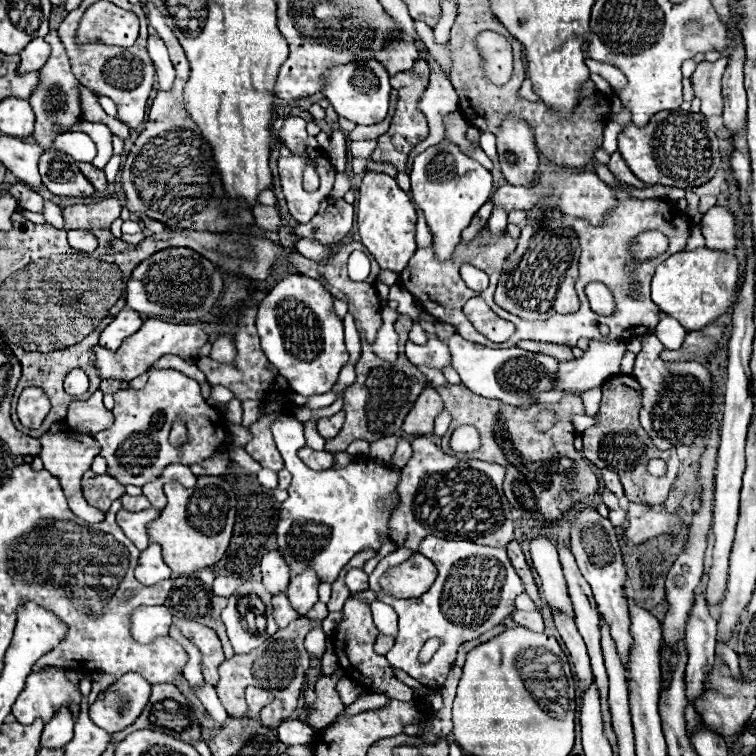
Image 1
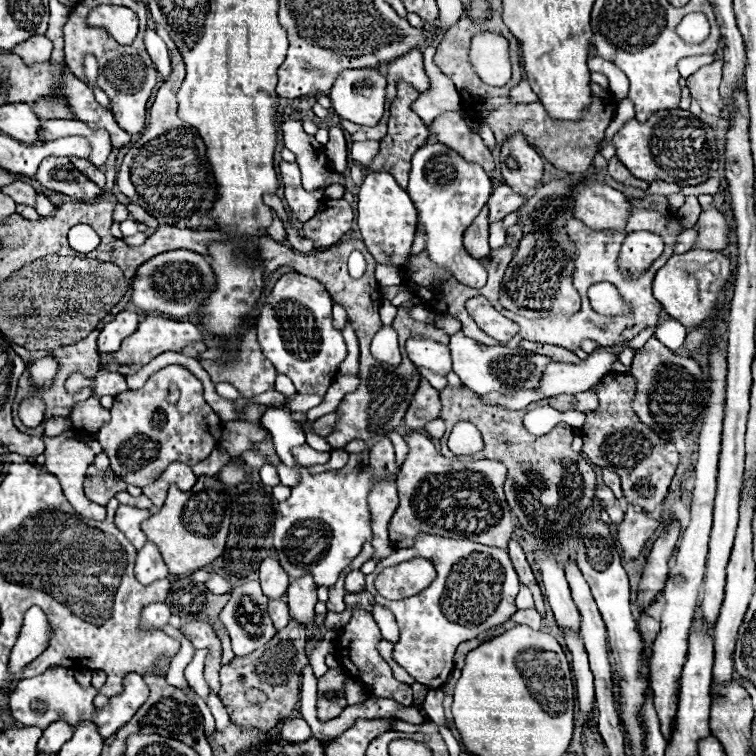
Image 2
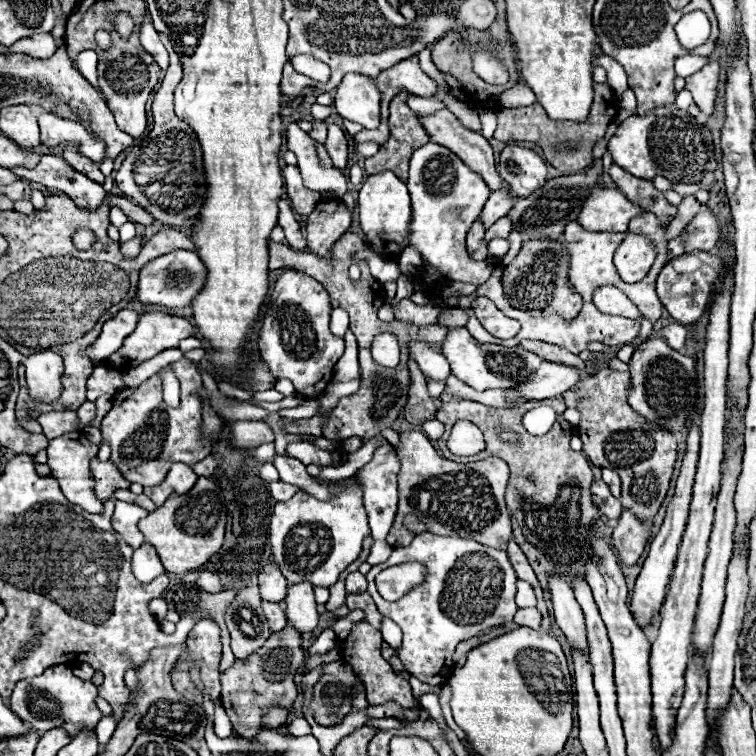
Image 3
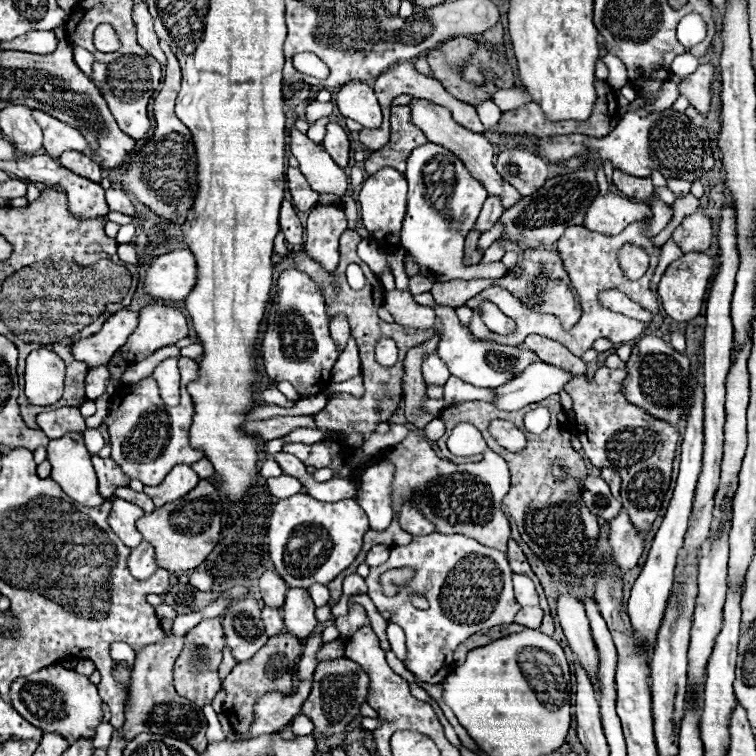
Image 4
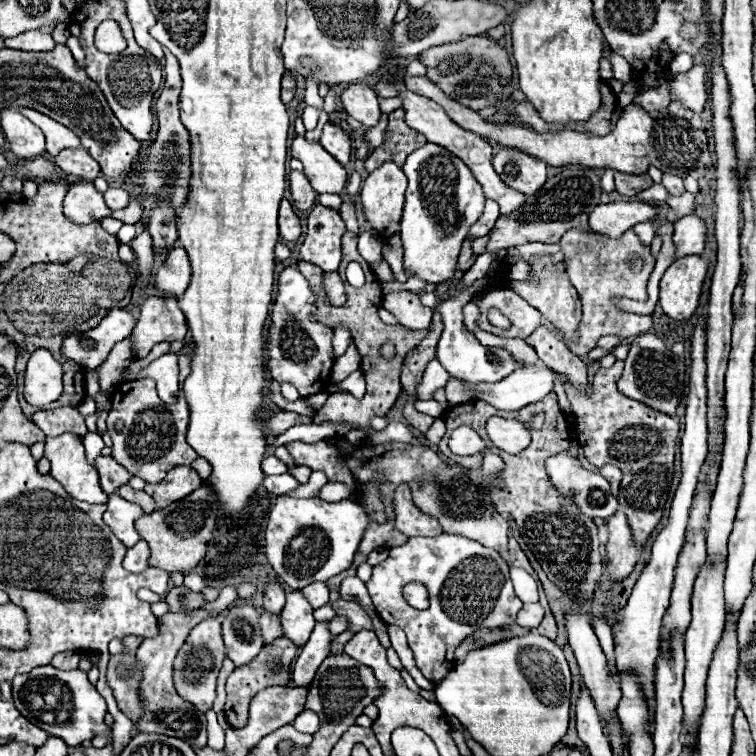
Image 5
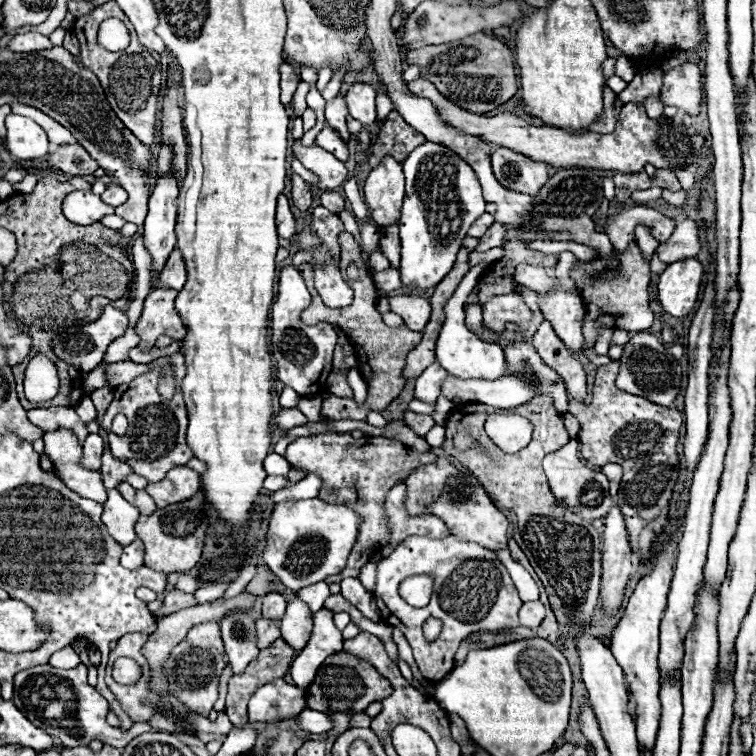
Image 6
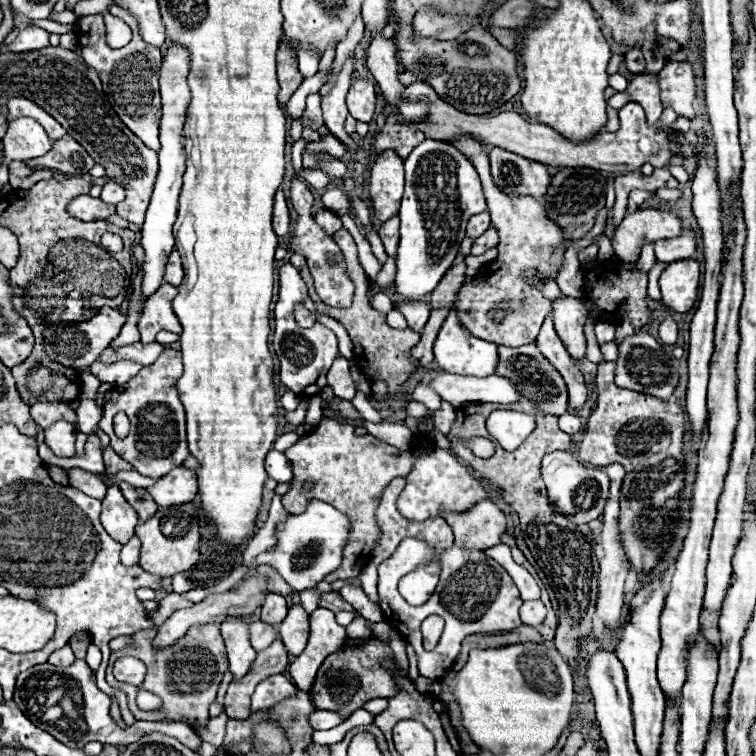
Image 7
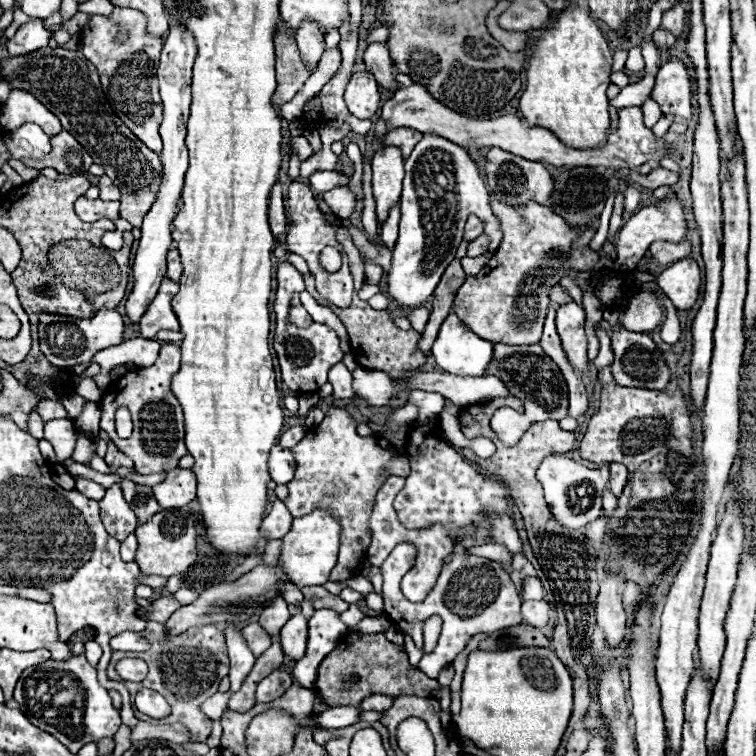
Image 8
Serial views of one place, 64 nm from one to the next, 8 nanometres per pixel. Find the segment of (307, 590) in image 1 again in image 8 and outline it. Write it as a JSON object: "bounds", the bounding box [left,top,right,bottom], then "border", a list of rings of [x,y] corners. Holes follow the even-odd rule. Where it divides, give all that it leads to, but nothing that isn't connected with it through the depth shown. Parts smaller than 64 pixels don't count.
{"bounds":[280,610,308,660],"border":[[[298,610],[288,618],[288,622],[280,630],[280,644],[284,648],[284,654],[294,660],[300,660],[306,652],[306,638],[308,638],[308,620]]]}

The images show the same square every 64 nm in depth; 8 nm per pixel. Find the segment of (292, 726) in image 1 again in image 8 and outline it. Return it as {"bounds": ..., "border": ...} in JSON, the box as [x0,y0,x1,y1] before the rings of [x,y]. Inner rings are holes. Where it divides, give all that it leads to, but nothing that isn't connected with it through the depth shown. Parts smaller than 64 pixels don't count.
{"bounds":[316,706,360,728],"border":[[[338,706],[338,708],[328,708],[324,712],[318,712],[316,720],[322,728],[344,728],[358,722],[358,714],[360,714],[360,708]]]}

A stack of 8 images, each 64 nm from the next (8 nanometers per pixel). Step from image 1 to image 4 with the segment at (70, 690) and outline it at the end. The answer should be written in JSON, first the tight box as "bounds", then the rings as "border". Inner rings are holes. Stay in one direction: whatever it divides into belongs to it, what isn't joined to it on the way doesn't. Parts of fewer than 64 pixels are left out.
{"bounds":[10,664,102,744],"border":[[[60,664],[48,666],[32,676],[16,680],[16,692],[10,694],[10,704],[20,712],[30,724],[40,728],[42,732],[58,732],[70,744],[78,738],[92,738],[98,724],[102,722],[102,700],[94,686],[86,676],[76,674],[74,670],[66,670]]]}

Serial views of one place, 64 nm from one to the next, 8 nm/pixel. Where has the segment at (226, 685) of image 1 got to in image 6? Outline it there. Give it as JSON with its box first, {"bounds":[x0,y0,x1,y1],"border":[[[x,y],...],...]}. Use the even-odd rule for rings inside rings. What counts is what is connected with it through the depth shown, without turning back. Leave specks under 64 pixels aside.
{"bounds":[224,638,294,726],"border":[[[280,638],[272,646],[260,650],[260,656],[248,664],[242,674],[234,674],[228,682],[228,696],[224,712],[234,726],[248,722],[248,700],[264,684],[284,678],[292,664],[294,650]]]}

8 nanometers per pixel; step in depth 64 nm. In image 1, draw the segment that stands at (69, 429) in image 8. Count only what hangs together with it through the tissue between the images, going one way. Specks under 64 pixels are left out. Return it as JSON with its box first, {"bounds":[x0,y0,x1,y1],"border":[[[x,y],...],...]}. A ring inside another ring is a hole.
{"bounds":[40,431,104,522],"border":[[[72,431],[72,433],[59,432],[57,434],[44,434],[44,436],[40,436],[40,442],[42,442],[40,458],[42,458],[42,462],[44,462],[44,468],[46,468],[52,476],[56,476],[56,478],[60,480],[60,484],[62,484],[62,488],[64,488],[64,494],[66,494],[66,498],[68,498],[68,502],[70,502],[70,510],[72,510],[78,518],[82,518],[82,520],[86,520],[86,522],[102,522],[102,520],[104,520],[104,514],[102,514],[98,508],[92,508],[92,506],[84,500],[82,488],[80,488],[80,480],[82,480],[84,472],[90,470],[90,464],[92,464],[94,456],[98,456],[98,450],[100,450],[100,448],[98,448],[96,440],[94,440],[92,436],[88,436],[88,434],[80,434]]]}

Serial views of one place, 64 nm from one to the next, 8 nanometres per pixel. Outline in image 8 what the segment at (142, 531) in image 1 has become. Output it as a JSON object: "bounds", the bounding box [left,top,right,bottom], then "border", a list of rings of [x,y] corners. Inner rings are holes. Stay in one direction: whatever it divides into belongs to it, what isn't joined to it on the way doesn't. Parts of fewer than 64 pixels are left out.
{"bounds":[100,484,136,540],"border":[[[118,484],[106,488],[104,500],[100,500],[100,518],[106,526],[106,532],[116,540],[124,540],[128,534],[136,530],[136,514],[130,510],[126,500],[122,498],[122,490]]]}

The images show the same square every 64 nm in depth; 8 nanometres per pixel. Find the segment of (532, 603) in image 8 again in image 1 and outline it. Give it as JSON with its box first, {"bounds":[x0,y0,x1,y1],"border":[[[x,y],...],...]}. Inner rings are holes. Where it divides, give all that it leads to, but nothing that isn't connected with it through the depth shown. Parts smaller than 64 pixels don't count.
{"bounds":[512,612,544,632],"border":[[[514,612],[512,618],[514,618],[514,622],[518,626],[530,628],[534,632],[542,632],[544,630],[544,622],[542,622],[542,614],[540,612]]]}

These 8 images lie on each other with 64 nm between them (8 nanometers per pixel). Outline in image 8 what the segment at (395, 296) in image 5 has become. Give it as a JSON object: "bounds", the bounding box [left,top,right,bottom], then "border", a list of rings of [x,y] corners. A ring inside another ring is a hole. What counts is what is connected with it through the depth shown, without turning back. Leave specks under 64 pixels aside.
{"bounds":[406,306,428,332],"border":[[[418,306],[418,308],[408,308],[406,310],[406,318],[410,320],[410,324],[412,324],[412,328],[416,330],[416,332],[424,332],[424,326],[426,326],[426,322],[428,322],[428,308],[424,308],[424,306]]]}

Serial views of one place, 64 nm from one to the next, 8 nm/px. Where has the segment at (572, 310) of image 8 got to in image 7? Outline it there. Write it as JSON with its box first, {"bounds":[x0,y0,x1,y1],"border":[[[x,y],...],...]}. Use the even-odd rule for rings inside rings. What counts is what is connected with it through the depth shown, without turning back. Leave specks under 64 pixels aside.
{"bounds":[552,296,588,360],"border":[[[562,296],[552,302],[552,320],[554,328],[564,342],[566,350],[574,360],[584,358],[586,352],[586,338],[584,338],[584,324],[588,320],[588,310],[580,298]]]}

